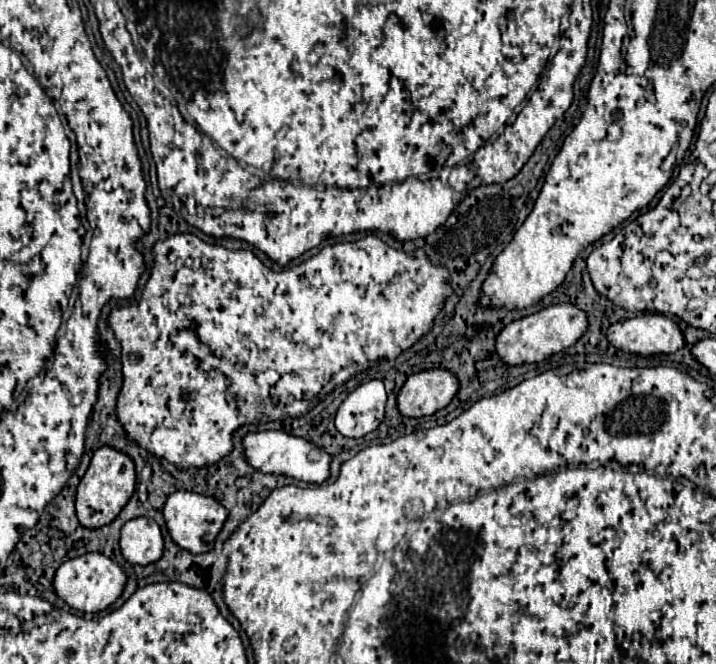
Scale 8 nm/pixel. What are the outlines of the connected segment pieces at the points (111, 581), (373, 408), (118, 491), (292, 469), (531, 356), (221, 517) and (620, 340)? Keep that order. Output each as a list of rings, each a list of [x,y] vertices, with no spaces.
[[[84,554],[84,556],[72,558],[56,570],[56,578],[54,578],[56,594],[70,608],[76,608],[80,612],[106,610],[110,604],[114,604],[120,598],[124,584],[126,584],[126,574],[122,572],[122,568],[116,562],[112,562],[104,554]]]
[[[380,380],[358,386],[340,404],[334,418],[336,430],[348,438],[362,438],[370,434],[386,418],[384,408],[387,399],[385,386]]]
[[[108,446],[96,450],[84,478],[76,488],[76,514],[78,514],[80,526],[102,528],[110,524],[130,500],[134,492],[134,484],[136,484],[134,462],[126,454],[116,452]]]
[[[270,430],[270,432],[248,434],[248,436],[244,436],[242,444],[244,444],[246,460],[260,472],[282,474],[282,476],[290,476],[290,478],[296,478],[302,482],[316,482],[316,484],[322,484],[324,480],[330,478],[332,456],[326,450],[314,446],[312,442],[308,442],[304,438],[296,438],[288,432]]]
[[[570,302],[552,304],[548,308],[542,308],[536,314],[510,322],[496,338],[496,352],[510,366],[518,366],[518,364],[526,364],[526,362],[530,362],[530,364],[542,362],[544,358],[576,344],[586,330],[588,330],[588,314],[584,310],[580,310],[578,306],[574,306]]]
[[[186,490],[172,494],[164,504],[164,520],[166,520],[172,540],[180,548],[184,548],[192,554],[202,554],[202,552],[208,552],[214,548],[216,536],[220,534],[226,518],[228,518],[228,510],[218,500],[214,500],[210,496],[186,492]]]
[[[640,314],[616,322],[608,328],[608,340],[620,350],[640,356],[678,352],[686,344],[678,324],[662,314]]]

